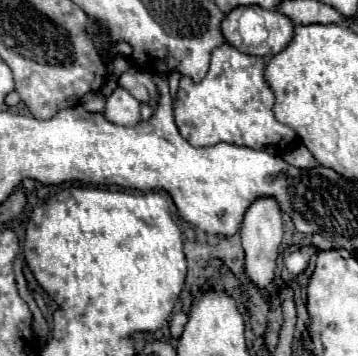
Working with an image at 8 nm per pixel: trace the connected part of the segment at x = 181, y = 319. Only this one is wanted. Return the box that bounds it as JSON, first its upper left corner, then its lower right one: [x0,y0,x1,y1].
[170,311,188,339]

